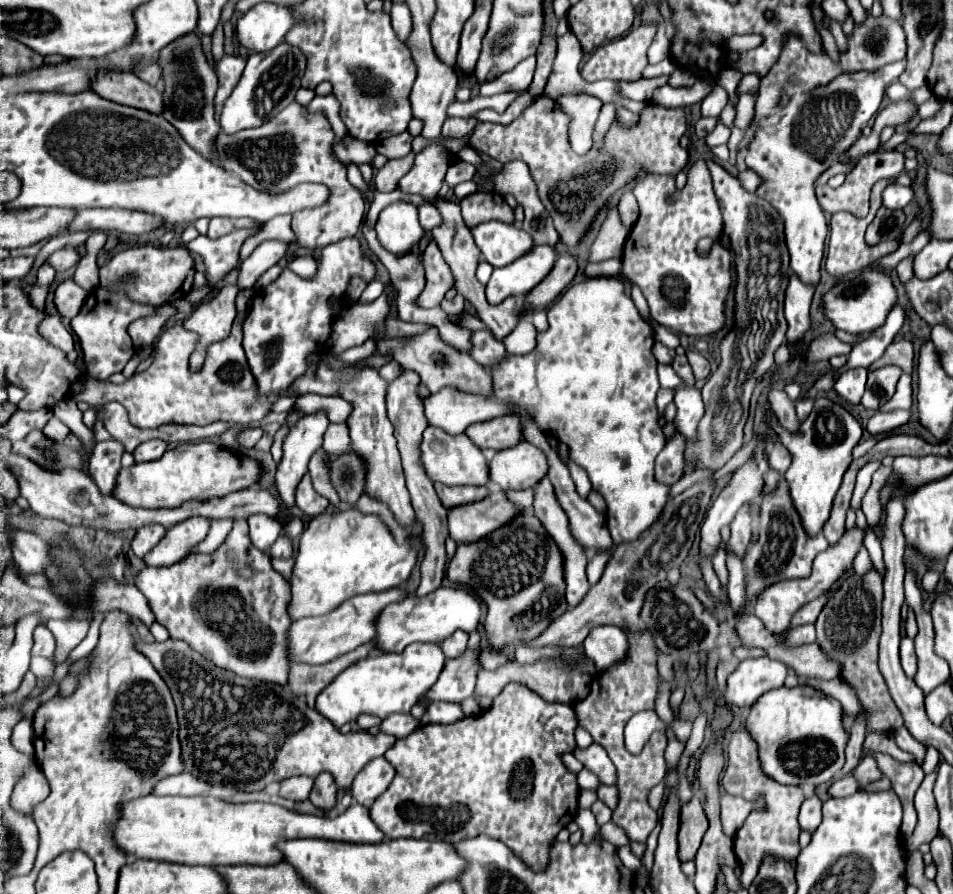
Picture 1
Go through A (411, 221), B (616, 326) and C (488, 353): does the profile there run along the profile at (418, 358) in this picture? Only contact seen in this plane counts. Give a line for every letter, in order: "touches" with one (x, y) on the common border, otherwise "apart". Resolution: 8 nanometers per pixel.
A: apart
B: touches (471, 393)
C: touches (478, 363)

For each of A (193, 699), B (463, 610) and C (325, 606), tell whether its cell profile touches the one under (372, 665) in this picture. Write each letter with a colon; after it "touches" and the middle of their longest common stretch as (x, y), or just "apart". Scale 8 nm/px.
A: touches (325, 717)
B: touches (408, 645)
C: apart

